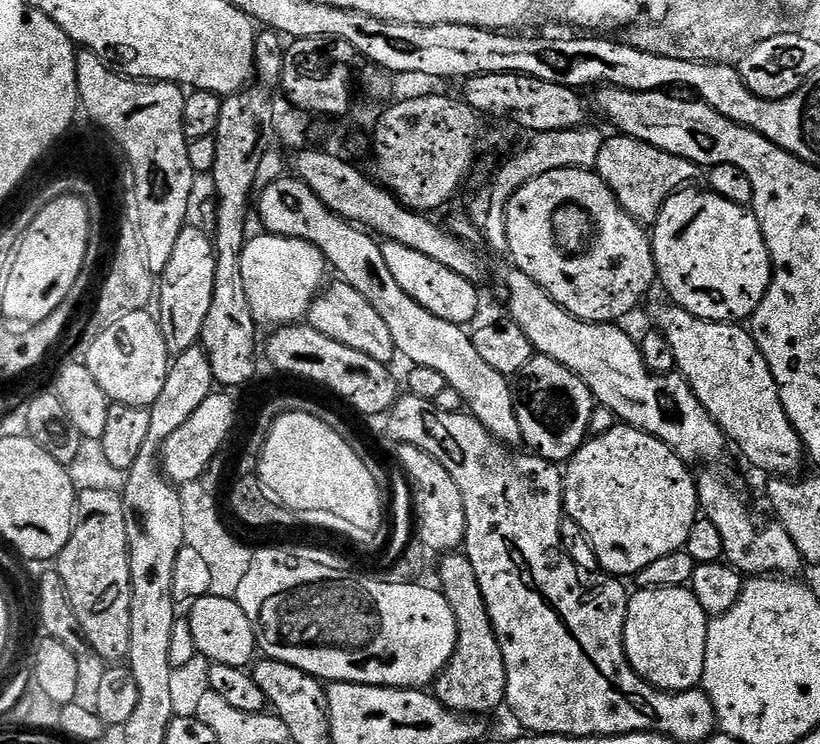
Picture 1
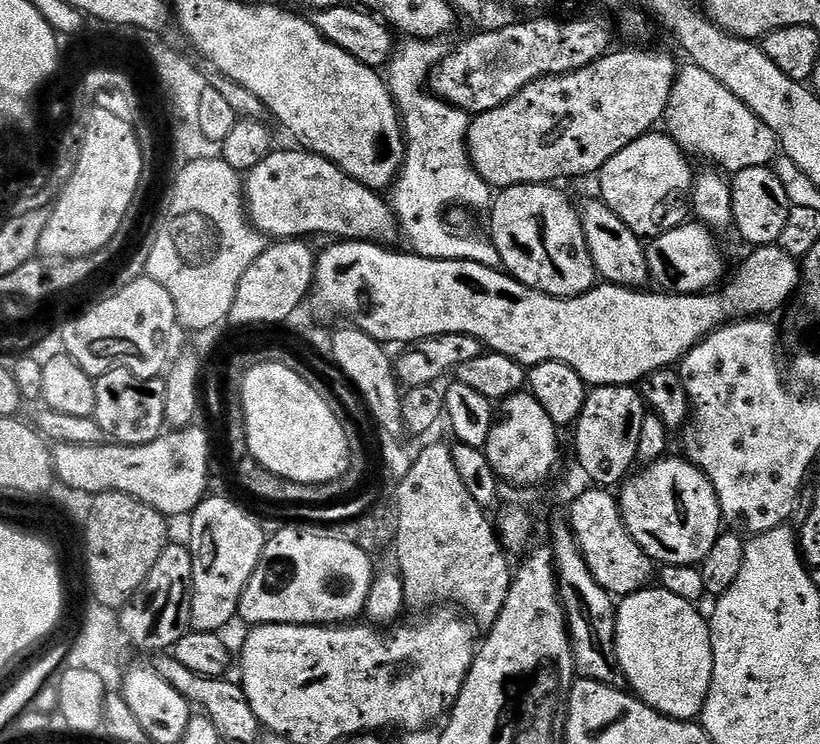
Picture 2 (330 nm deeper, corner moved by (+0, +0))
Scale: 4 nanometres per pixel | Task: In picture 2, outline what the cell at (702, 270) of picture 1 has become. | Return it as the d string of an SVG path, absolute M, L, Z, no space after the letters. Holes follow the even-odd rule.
M685 222L679 228L655 237L651 241L652 248L650 244L647 249L651 279L657 280L661 289L672 294L704 294L715 289L725 279L724 256L711 235L715 236L699 222Z

